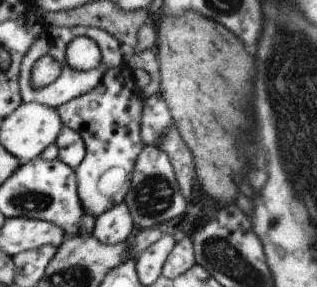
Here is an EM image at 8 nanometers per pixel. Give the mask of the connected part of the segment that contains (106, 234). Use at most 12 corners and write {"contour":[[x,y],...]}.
{"contour":[[120,203],[96,217],[92,237],[120,245],[134,223]]}

